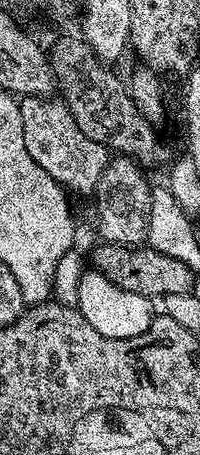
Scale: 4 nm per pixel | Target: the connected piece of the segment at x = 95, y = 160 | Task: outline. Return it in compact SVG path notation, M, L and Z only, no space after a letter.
M51 97L20 98L19 104L22 140L26 140L26 152L30 152L34 164L38 164L38 168L42 168L42 172L46 172L55 185L63 186L65 191L73 195L95 195L98 180L102 180L102 172L108 167L110 151L98 144L98 140L90 140L90 136L74 124L74 116L70 116L63 101Z

